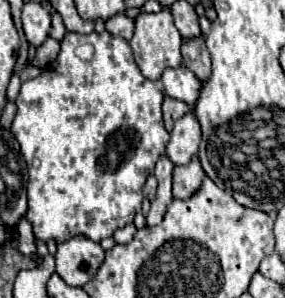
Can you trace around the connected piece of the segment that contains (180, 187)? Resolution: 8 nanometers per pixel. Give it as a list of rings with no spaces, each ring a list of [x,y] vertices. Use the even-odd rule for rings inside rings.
[[[194,157],[188,165],[184,167],[176,167],[174,169],[174,185],[172,185],[172,195],[178,199],[186,199],[190,197],[190,193],[198,191],[198,185],[202,183],[204,177],[204,169],[200,167],[198,157]]]

